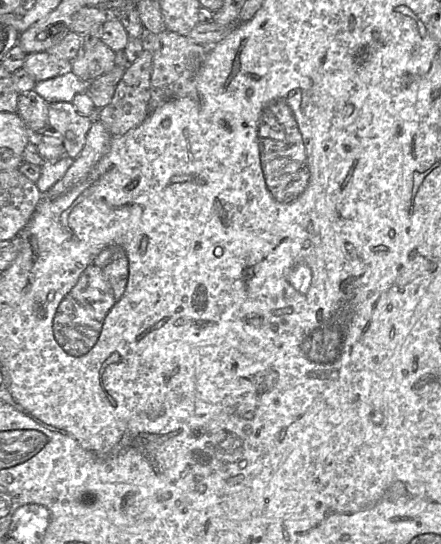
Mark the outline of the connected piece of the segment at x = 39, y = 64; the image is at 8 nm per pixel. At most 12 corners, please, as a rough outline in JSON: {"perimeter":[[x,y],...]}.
{"perimeter":[[47,51],[22,66],[35,83],[70,72],[72,61]]}

